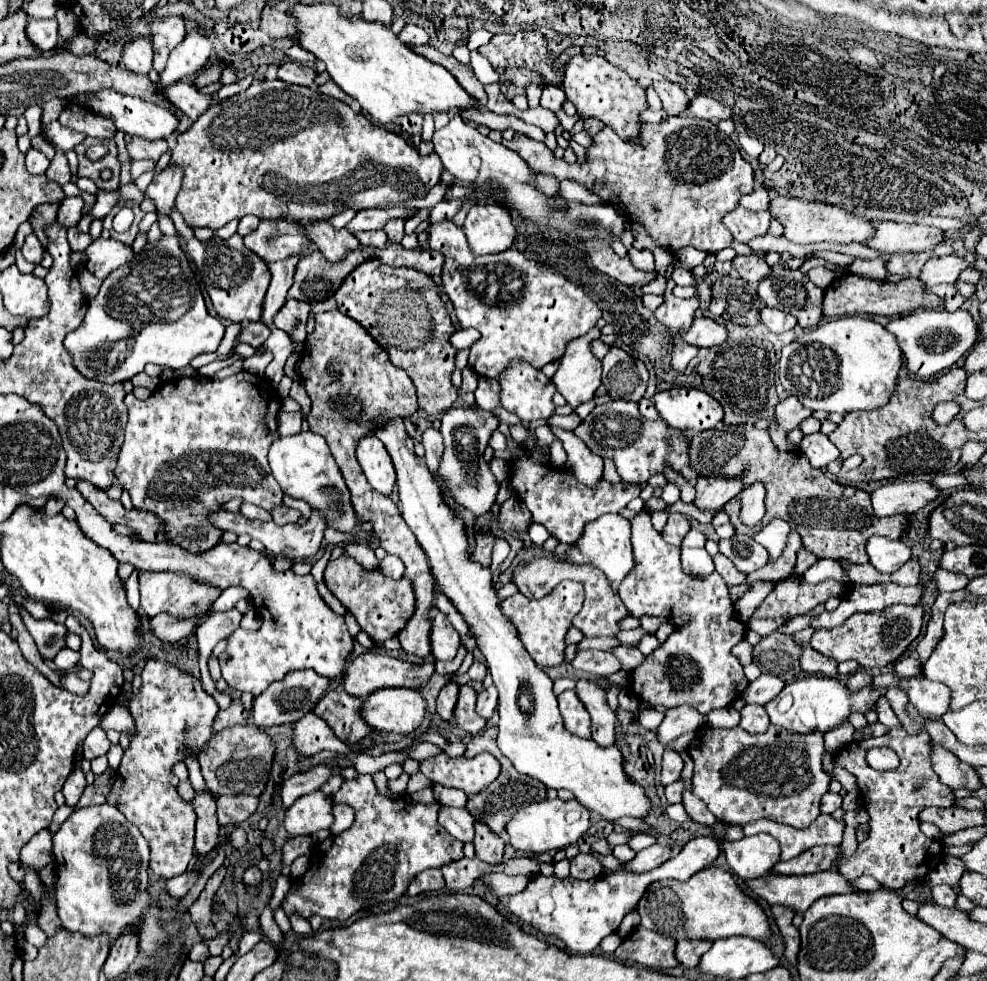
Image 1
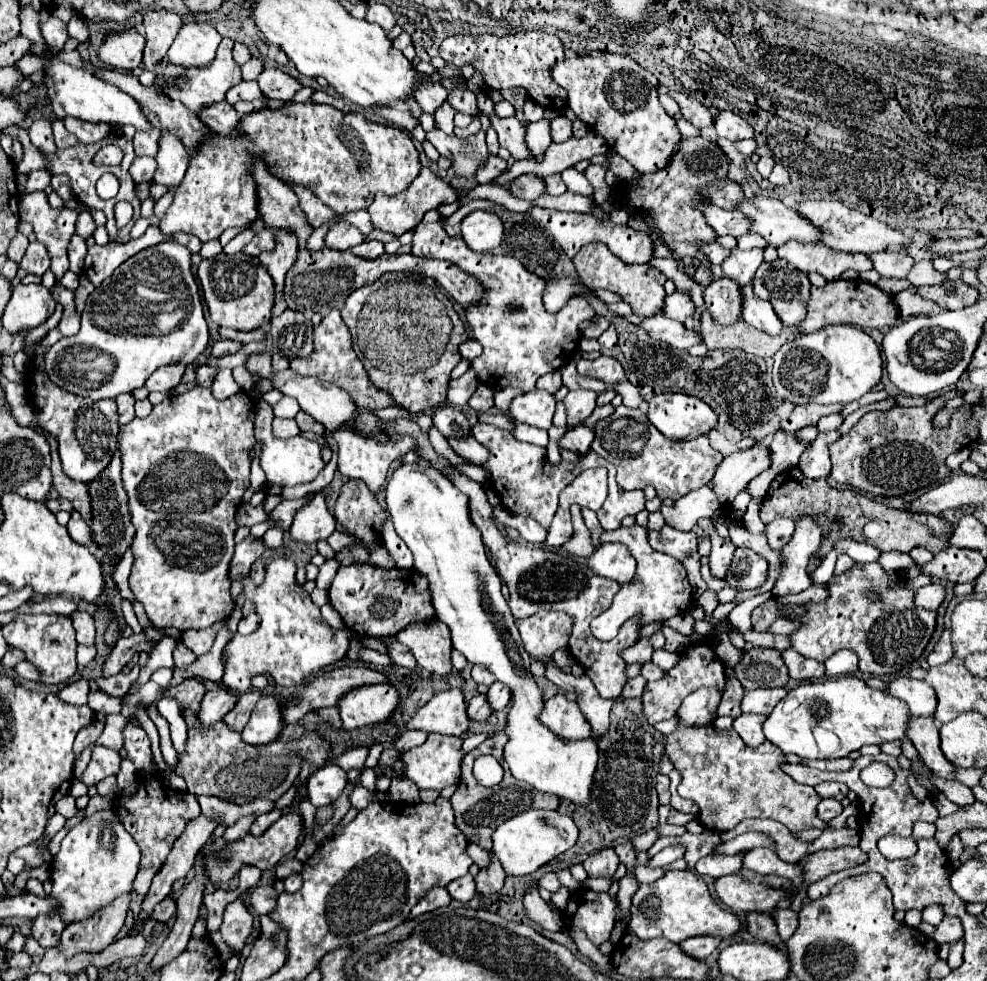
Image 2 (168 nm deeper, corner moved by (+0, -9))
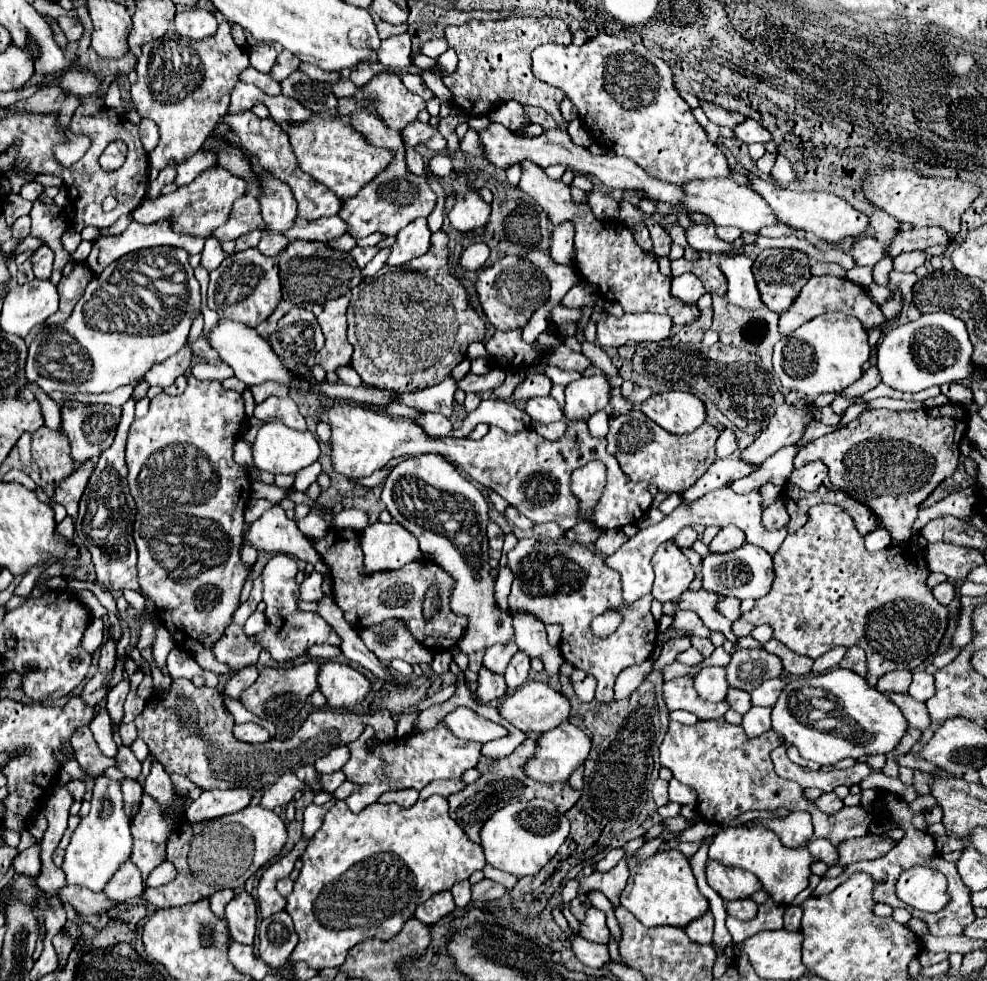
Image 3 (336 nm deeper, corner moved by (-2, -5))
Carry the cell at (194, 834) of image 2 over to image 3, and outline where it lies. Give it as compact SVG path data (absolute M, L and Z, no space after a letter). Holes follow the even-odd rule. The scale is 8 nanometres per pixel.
M253 788L203 790L203 794L197 800L193 800L191 806L185 810L185 818L189 818L189 822L203 822L217 816L233 814L247 808L253 796L255 796Z

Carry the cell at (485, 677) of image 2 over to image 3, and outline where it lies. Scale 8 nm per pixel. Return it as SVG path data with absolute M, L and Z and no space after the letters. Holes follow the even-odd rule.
M515 642L495 644L495 646L487 648L485 658L483 658L483 666L493 670L493 672L497 672L497 674L503 674L515 652L517 652L517 644Z

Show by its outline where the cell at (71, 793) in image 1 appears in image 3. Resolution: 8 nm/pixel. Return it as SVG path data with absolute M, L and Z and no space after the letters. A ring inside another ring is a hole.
M35 844L23 852L19 852L19 856L13 862L13 868L17 874L29 874L29 876L37 876L41 870L41 860L39 860L39 852L41 846Z

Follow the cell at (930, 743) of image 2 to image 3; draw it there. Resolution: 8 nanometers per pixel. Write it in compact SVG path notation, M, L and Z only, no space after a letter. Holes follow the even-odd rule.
M887 694L887 696L889 696L891 702L895 702L901 708L901 712L907 718L909 726L919 728L919 730L929 728L931 720L929 720L929 712L925 710L925 704L923 702L911 698L909 694Z

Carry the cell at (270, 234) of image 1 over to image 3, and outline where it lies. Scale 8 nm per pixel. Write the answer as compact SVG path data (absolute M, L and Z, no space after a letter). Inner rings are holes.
M257 230L241 234L241 238L237 238L237 250L241 252L241 250L247 250L247 248L255 248L259 238L261 238L261 232L257 232Z

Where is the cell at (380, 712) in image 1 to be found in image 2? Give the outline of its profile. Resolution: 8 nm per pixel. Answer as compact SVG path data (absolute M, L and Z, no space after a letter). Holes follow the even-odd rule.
M389 684L361 686L359 690L351 690L351 694L339 702L343 728L355 730L367 724L389 722L399 708L399 700L399 692Z

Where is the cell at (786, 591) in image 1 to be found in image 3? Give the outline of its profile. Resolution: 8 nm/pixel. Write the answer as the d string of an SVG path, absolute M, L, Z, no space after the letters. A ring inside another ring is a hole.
M721 596L717 602L717 612L723 614L725 618L729 618L731 622L735 622L739 618L739 600L737 598L729 598L729 596Z

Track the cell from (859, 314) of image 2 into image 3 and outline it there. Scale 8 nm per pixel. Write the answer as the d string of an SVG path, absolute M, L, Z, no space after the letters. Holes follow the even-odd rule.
M813 276L799 292L799 296L793 300L793 304L789 306L789 310L781 312L781 318L779 318L779 334L781 336L787 336L791 334L795 328L799 328L801 324L813 320L815 316L819 314L825 314L825 312L845 312L845 314L851 314L855 316L857 320L863 322L863 328L873 328L873 326L879 326L885 322L885 316L881 312L879 306L875 306L869 296L867 296L867 290L853 284L851 280L847 278L835 278L835 276Z

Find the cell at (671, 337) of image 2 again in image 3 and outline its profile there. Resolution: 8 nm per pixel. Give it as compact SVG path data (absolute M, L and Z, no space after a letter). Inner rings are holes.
M607 314L599 320L597 342L599 346L623 346L627 342L653 342L665 340L671 334L671 318L661 314L623 314L615 318Z

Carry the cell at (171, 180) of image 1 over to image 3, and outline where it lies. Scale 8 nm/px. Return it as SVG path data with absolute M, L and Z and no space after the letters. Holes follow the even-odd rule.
M219 24L213 36L203 40L189 40L177 36L171 26L163 38L145 42L137 58L137 82L131 86L135 110L141 118L157 122L161 138L157 148L149 154L153 168L163 170L171 160L177 164L189 150L201 150L209 134L213 134L219 120L225 116L229 96L239 80L241 70L249 66L249 56L231 38L231 26Z

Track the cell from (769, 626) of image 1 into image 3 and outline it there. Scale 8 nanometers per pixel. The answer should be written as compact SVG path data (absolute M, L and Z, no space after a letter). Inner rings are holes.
M941 582L937 588L933 588L933 596L937 598L939 604L943 606L949 606L951 600L955 598L955 588L951 582Z

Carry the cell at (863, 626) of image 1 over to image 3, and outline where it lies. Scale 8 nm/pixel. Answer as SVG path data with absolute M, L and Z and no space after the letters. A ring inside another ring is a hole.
M817 504L817 506L811 508L811 518L809 518L809 522L807 522L803 528L799 528L797 532L787 534L787 538L783 540L781 548L779 548L777 554L773 556L773 562L775 562L775 574L777 574L777 578L775 578L775 582L773 582L773 588L771 588L771 592L769 592L765 598L755 600L753 610L741 614L741 616L733 622L731 630L733 630L733 634L735 634L737 638L749 636L751 630L757 628L757 626L761 626L761 624L769 624L769 626L773 628L773 638L775 638L775 640L779 640L781 644L785 644L785 646L787 646L789 650L793 650L795 654L803 654L803 656L809 656L809 658L813 658L813 660L819 658L819 656L823 656L825 652L837 648L837 646L859 646L859 648L865 650L865 656L867 656L867 676L865 676L865 680L867 680L869 686L873 686L873 688L875 688L877 680L879 680L881 676L885 676L887 672L893 672L893 670L915 670L915 668L919 668L919 666L939 648L939 642L941 642L941 638L943 638L943 634L945 634L945 630L947 630L949 610L947 610L945 606L941 606L941 604L935 600L935 596L931 594L931 590L927 588L925 580L927 580L927 576L929 576L931 572L929 572L929 568L927 568L927 562L925 562L925 550L923 550L921 546L917 546L913 540L911 540L911 542L903 542L903 544L899 544L899 546L893 546L893 544L891 544L891 546L887 546L887 548L883 548L883 550L879 550L879 552L867 552L867 550L865 550L865 544L863 544L863 536L861 536L861 534L857 532L857 528L853 526L853 520L849 518L849 514L845 514L843 510L839 510L839 506L833 506L833 504Z

